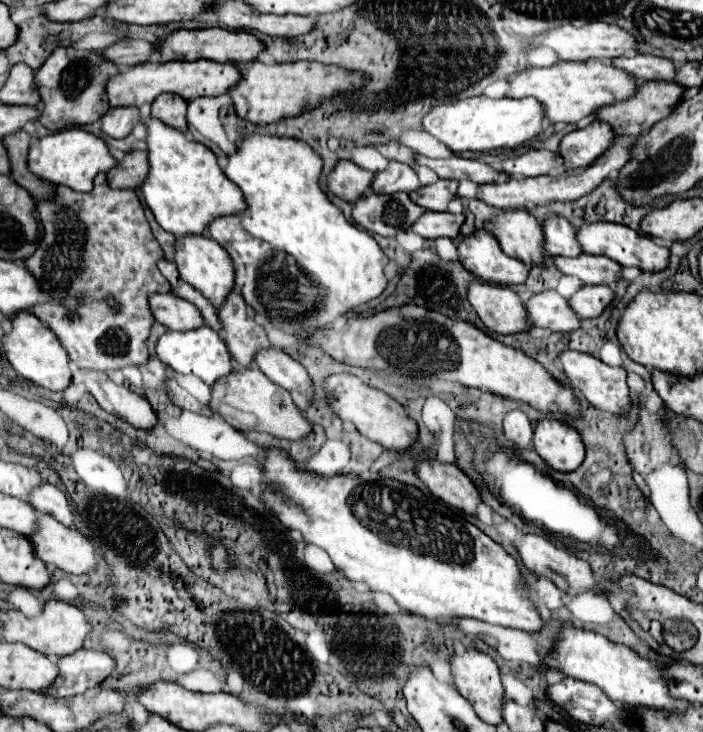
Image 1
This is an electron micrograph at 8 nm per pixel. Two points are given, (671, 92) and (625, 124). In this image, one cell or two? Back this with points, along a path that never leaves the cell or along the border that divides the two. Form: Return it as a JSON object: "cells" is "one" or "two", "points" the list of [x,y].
{"cells":"one","points":[[646,107]]}

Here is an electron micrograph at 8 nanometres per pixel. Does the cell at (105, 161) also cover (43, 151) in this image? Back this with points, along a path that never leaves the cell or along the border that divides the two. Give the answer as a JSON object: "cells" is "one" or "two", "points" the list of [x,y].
{"cells":"one","points":[[73,168]]}

